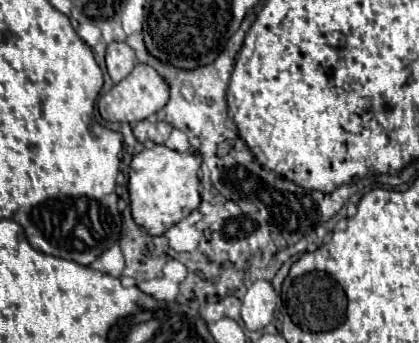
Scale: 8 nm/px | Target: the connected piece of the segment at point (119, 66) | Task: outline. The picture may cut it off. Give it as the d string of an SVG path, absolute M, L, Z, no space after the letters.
M114 41L106 47L106 67L114 83L124 79L134 69L134 63L136 63L136 55L130 45Z

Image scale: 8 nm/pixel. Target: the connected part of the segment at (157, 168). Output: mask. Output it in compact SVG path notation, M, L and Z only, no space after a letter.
M148 145L144 151L134 155L128 175L128 191L134 221L144 227L150 235L164 235L180 219L188 217L200 205L198 193L198 169L200 155L180 153L166 145Z

